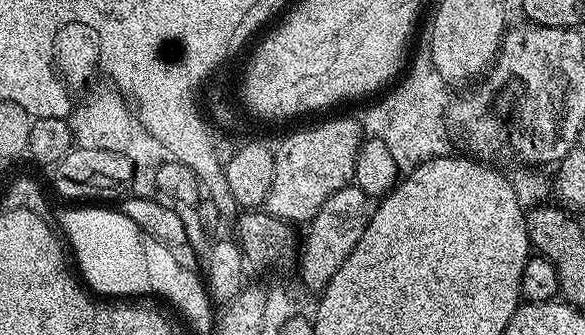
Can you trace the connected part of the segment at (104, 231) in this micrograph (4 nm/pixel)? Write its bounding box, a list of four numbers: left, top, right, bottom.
[57,205,143,297]

